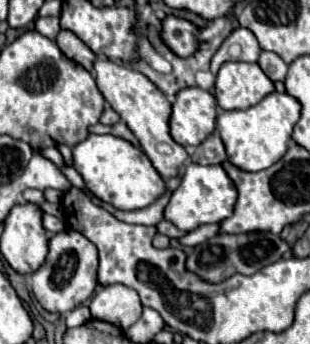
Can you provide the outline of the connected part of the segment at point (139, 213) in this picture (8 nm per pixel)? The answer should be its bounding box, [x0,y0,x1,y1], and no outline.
[90,189,172,226]

